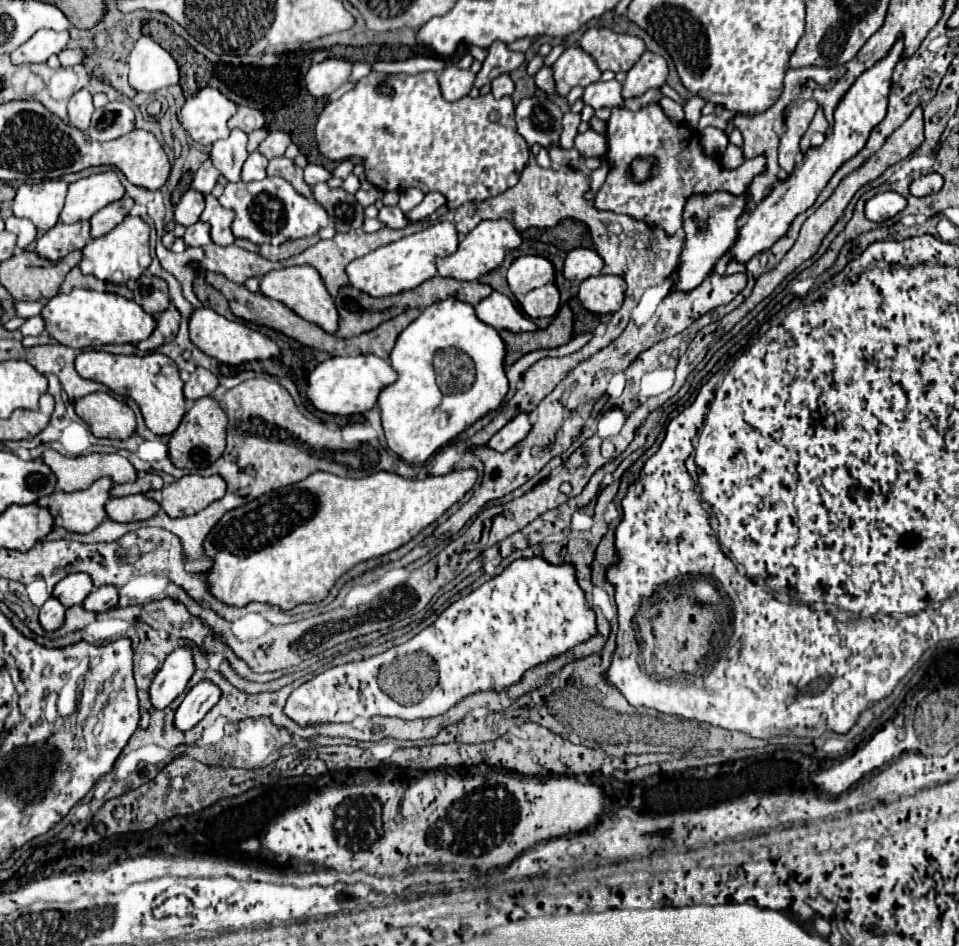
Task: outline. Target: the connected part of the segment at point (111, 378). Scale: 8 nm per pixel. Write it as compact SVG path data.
M85 351L77 355L75 367L83 379L103 383L117 395L135 399L147 427L155 435L171 435L179 427L187 411L179 369L175 361L171 361L161 353L147 353L145 357L137 357L137 355L111 355L105 351Z

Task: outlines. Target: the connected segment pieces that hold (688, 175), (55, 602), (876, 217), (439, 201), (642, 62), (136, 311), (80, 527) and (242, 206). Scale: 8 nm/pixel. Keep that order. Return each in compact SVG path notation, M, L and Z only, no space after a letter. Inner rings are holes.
M649 103L639 111L629 111L625 107L613 107L611 117L607 121L607 141L609 151L607 159L613 169L597 191L595 205L597 209L609 209L615 213L627 213L639 221L649 225L659 225L667 231L667 235L675 235L683 227L683 207L687 197L693 193L715 193L729 191L733 195L743 195L751 179L765 169L765 159L755 157L745 161L741 167L733 171L725 171L717 157L707 157L697 145L697 131L687 129L683 123L673 125L659 103ZM683 131L683 133L681 133ZM681 135L683 135L683 151L681 151ZM635 157L657 157L657 165L653 169L653 177L645 183L635 183L629 179L629 165Z
M49 597L39 613L39 621L43 625L45 631L55 631L63 625L65 619L65 607L61 605L61 601L57 597Z
M885 191L885 193L877 193L875 197L871 197L865 203L865 215L869 221L887 221L893 215L897 215L899 211L903 211L907 205L905 197L901 197L895 191Z
M427 193L425 199L423 199L417 207L413 207L409 213L405 213L405 217L407 217L411 223L423 221L423 219L427 219L433 211L437 211L443 203L445 203L445 197L443 197L441 193Z
M645 51L641 59L627 71L627 79L623 81L623 97L639 97L649 89L657 89L667 79L667 63L661 55Z
M73 289L69 295L55 295L41 311L45 329L67 347L97 347L107 343L139 343L155 329L155 319L135 301L115 293Z
M101 477L85 491L55 491L41 497L37 503L49 509L57 527L71 533L91 533L107 517L105 503L109 499L111 485L113 481L109 477Z
M265 177L263 181L251 181L251 183L243 183L243 181L227 183L223 195L219 197L219 203L235 211L235 219L231 223L233 235L241 239L249 239L257 245L263 243L281 245L283 241L289 239L315 235L321 227L327 227L329 223L327 211L319 203L299 195L281 177Z

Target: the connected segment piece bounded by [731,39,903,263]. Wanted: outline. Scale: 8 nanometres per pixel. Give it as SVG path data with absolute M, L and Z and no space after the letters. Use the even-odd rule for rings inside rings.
M903 39L895 41L895 45L887 53L887 57L883 57L883 61L877 61L871 69L863 71L855 79L851 89L843 95L843 101L839 101L839 105L835 107L835 123L829 129L825 141L819 147L811 147L803 155L803 159L795 165L793 173L785 181L781 181L769 197L765 197L755 209L751 209L751 213L747 215L745 223L739 229L737 243L731 247L733 259L737 259L739 263L745 263L753 255L769 249L777 239L781 239L787 233L791 221L799 213L813 207L817 195L827 185L827 181L835 175L835 171L865 147L869 133L873 131L875 125L879 125L883 121L883 117L887 113L891 75L893 75L897 61L901 59L901 55L903 55Z

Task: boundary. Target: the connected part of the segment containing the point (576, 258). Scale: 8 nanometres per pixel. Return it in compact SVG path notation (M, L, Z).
M577 247L577 249L571 249L567 253L563 275L569 281L581 283L581 281L585 281L589 277L599 275L601 273L601 267L603 267L603 259L597 255L597 251Z

